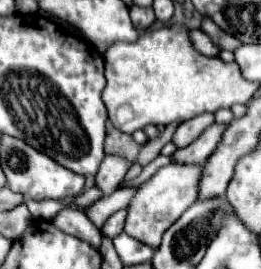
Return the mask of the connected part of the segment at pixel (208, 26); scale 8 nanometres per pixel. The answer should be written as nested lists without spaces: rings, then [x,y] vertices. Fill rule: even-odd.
[[[209,17],[203,19],[203,23],[201,23],[201,31],[205,31],[205,33],[211,37],[211,41],[215,41],[217,47],[227,49],[227,51],[235,51],[235,49],[239,49],[239,47],[243,45],[237,37],[233,37],[233,35],[229,35],[229,33],[221,31]]]

